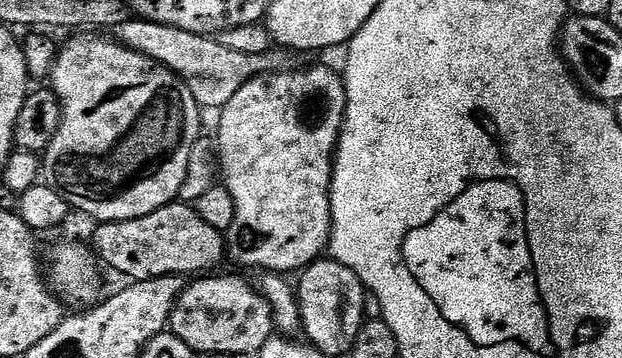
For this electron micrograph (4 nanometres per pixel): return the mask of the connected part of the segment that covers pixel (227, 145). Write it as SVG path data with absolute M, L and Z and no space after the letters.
M310 68L307 72L303 70L287 70L279 74L271 74L269 76L258 76L255 80L248 81L245 86L239 90L236 94L236 98L232 98L232 102L228 102L225 106L220 109L220 115L222 116L218 120L218 164L222 167L222 180L221 183L226 187L232 194L232 198L236 202L236 222L232 229L232 236L235 236L238 241L234 244L234 252L238 255L239 260L247 264L250 268L266 268L262 270L269 270L274 274L291 274L290 272L297 273L299 270L305 270L314 263L315 260L319 259L327 251L330 243L330 178L334 175L334 158L336 155L336 149L338 147L338 135L342 133L342 123L346 117L346 85L343 77L338 76L330 68Z

